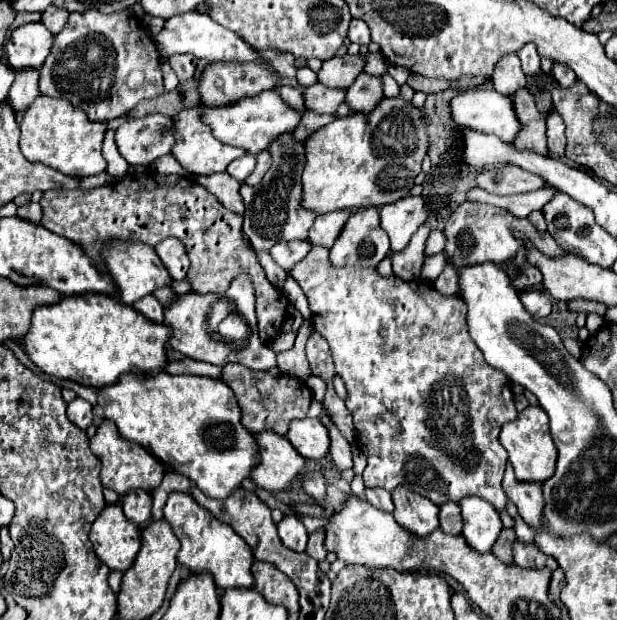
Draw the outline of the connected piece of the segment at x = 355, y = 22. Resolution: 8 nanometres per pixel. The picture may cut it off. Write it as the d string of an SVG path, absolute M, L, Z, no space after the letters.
M351 19L347 37L349 37L353 43L359 43L359 45L369 45L369 43L371 43L371 31L369 31L367 23L361 21L361 19Z

